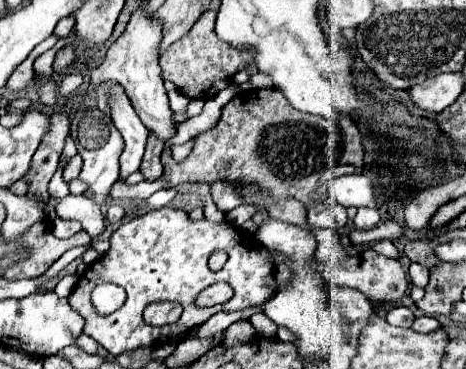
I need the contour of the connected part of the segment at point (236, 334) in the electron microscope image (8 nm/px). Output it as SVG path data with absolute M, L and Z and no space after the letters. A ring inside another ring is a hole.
M236 321L234 325L230 325L230 327L226 329L224 345L230 347L230 345L236 343L236 341L250 341L254 335L256 335L256 329L252 327L250 321Z

